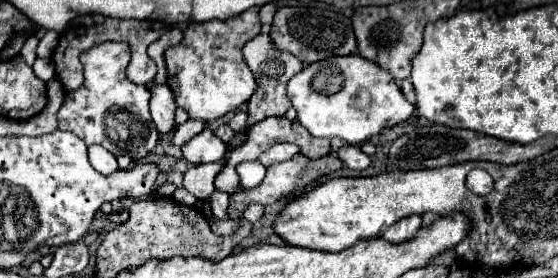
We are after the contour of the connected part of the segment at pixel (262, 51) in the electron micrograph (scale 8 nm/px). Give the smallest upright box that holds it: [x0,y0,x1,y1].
[227,35,303,155]

